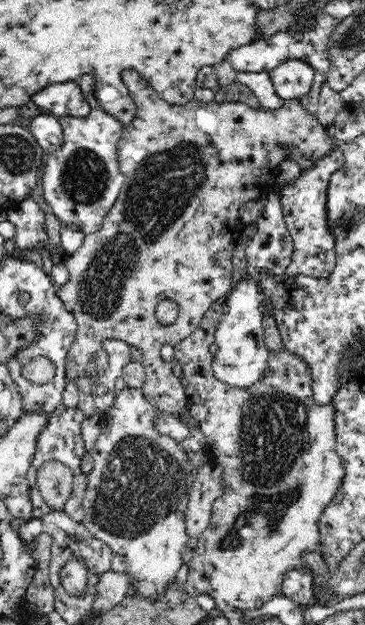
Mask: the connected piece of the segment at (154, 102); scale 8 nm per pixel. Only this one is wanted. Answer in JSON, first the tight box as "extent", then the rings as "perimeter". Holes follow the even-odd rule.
{"extent":[57,70,338,429],"perimeter":[[[126,70],[122,73],[122,78],[128,86],[129,94],[136,102],[137,113],[135,118],[126,126],[124,126],[121,138],[118,140],[117,157],[121,173],[124,175],[125,181],[121,188],[119,197],[111,207],[109,215],[103,220],[103,223],[98,232],[92,232],[90,235],[85,235],[85,241],[82,245],[70,256],[68,262],[66,262],[66,269],[69,273],[68,283],[62,285],[60,289],[57,289],[58,299],[64,304],[66,311],[72,314],[77,321],[76,337],[74,343],[72,343],[67,362],[65,365],[66,373],[65,378],[67,384],[63,391],[62,405],[65,409],[73,409],[77,406],[78,386],[76,386],[76,379],[82,377],[86,373],[86,366],[90,363],[90,359],[95,357],[96,351],[102,348],[102,343],[106,339],[119,339],[126,342],[132,347],[137,347],[142,350],[143,362],[142,365],[146,367],[146,379],[144,379],[144,387],[142,391],[146,398],[152,400],[154,406],[158,406],[160,410],[181,417],[181,420],[186,423],[190,429],[198,429],[198,425],[192,416],[186,412],[185,407],[189,403],[189,399],[186,397],[186,392],[183,390],[181,384],[181,378],[176,377],[173,373],[173,368],[170,362],[164,361],[160,355],[162,345],[174,346],[180,340],[186,339],[186,336],[190,335],[197,329],[198,325],[205,317],[205,313],[212,307],[214,302],[224,301],[229,293],[234,289],[232,288],[232,247],[235,242],[234,231],[241,228],[241,220],[238,211],[240,211],[240,205],[247,201],[254,200],[254,197],[260,197],[260,187],[256,183],[264,183],[264,197],[266,193],[272,190],[272,185],[276,185],[274,180],[274,167],[284,164],[284,159],[288,159],[288,155],[284,153],[282,145],[294,145],[304,157],[308,157],[313,163],[318,159],[326,158],[334,150],[338,149],[336,136],[332,134],[330,127],[322,125],[316,116],[311,114],[306,109],[306,105],[300,98],[292,98],[280,101],[280,106],[276,108],[262,108],[260,110],[253,109],[252,107],[242,102],[222,102],[218,103],[214,100],[204,103],[196,98],[192,98],[184,106],[171,106],[168,102],[164,102],[159,97],[158,93],[155,93],[154,89],[148,85],[146,81],[143,81],[142,77],[139,77],[138,73],[134,70]],[[162,300],[172,300],[179,305],[179,316],[177,319],[169,324],[162,325],[155,316],[155,309],[158,302]]]}

